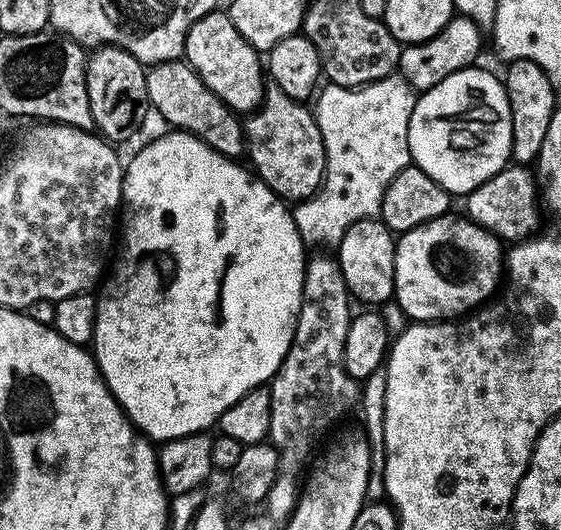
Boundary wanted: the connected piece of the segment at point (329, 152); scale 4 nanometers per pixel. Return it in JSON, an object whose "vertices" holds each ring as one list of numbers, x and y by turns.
{"vertices":[[399,72,366,86,320,87,312,112,323,136,325,180,322,189,291,210,295,228,306,247,336,248,351,224,380,215,387,184,411,164,407,128,418,97,418,91]]}

